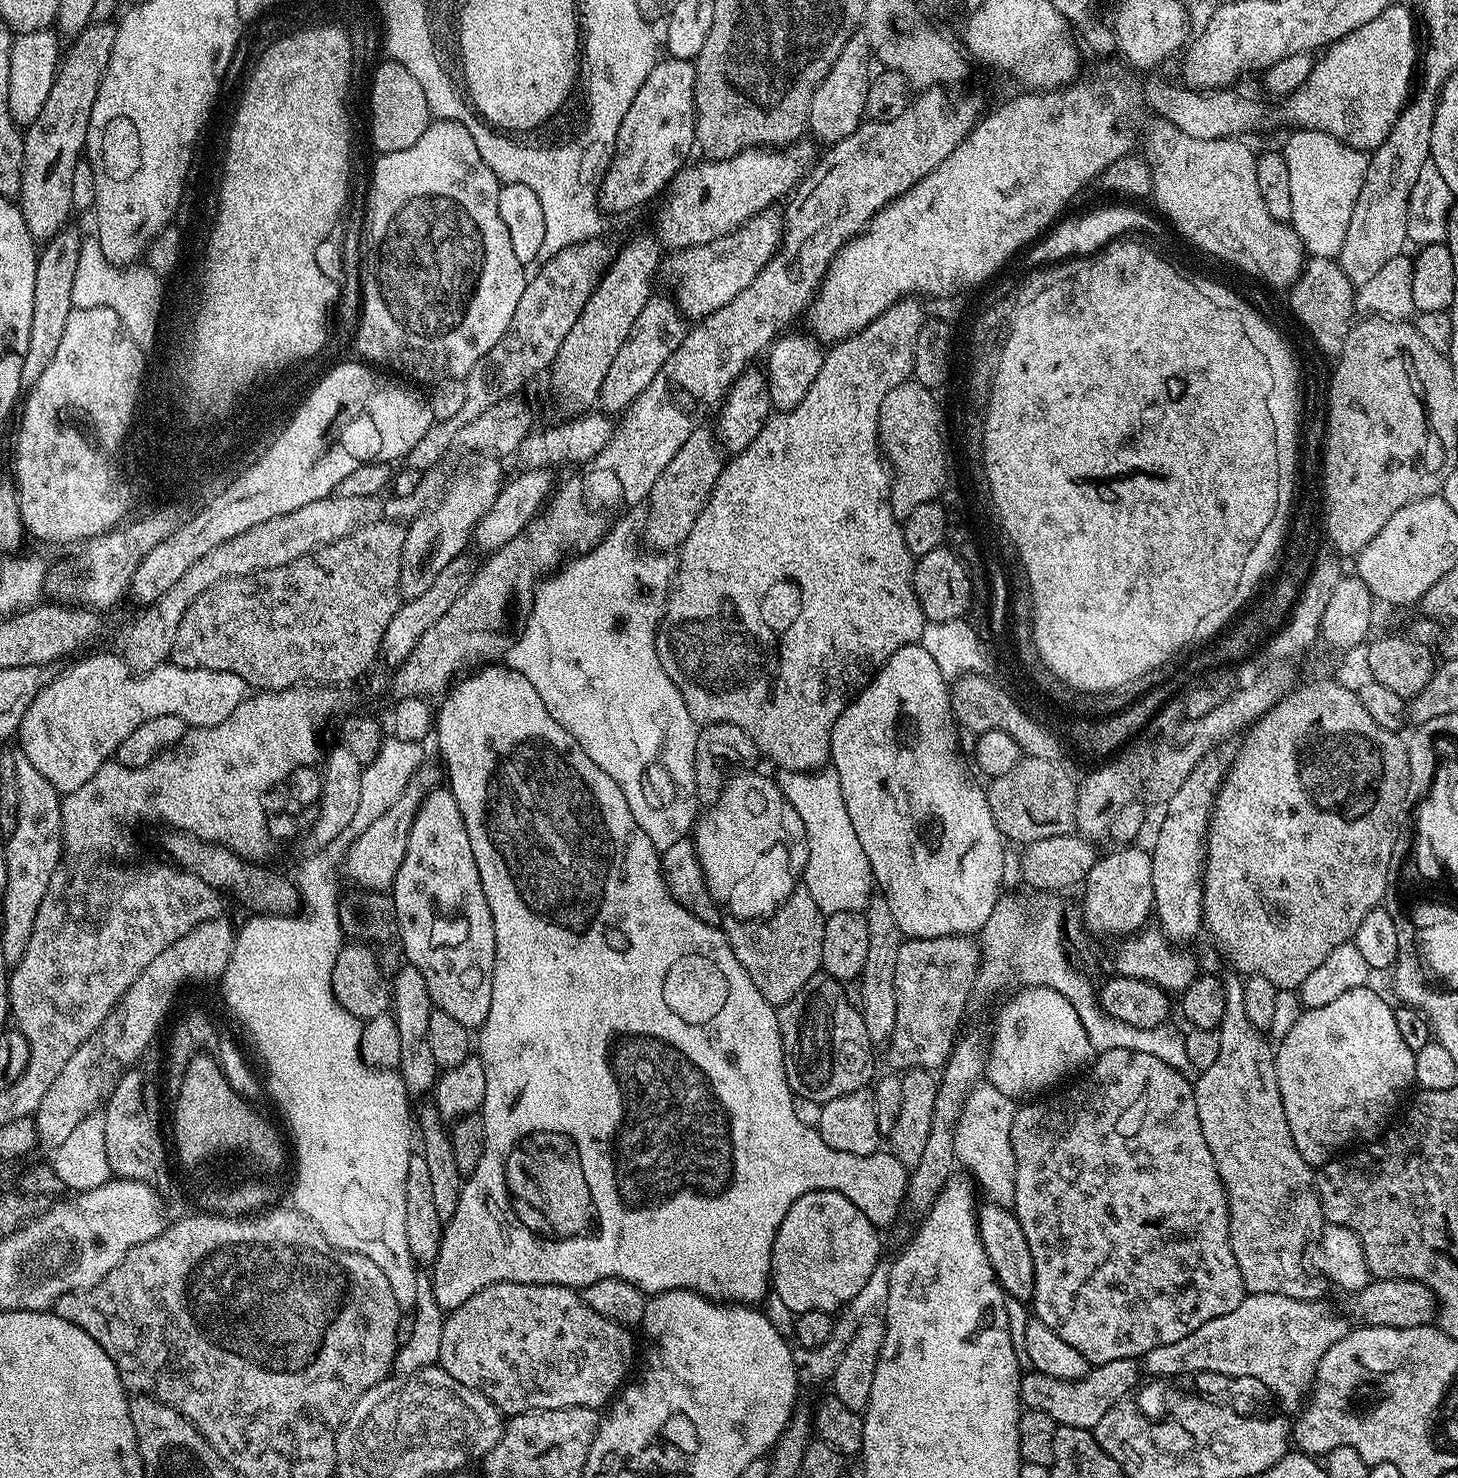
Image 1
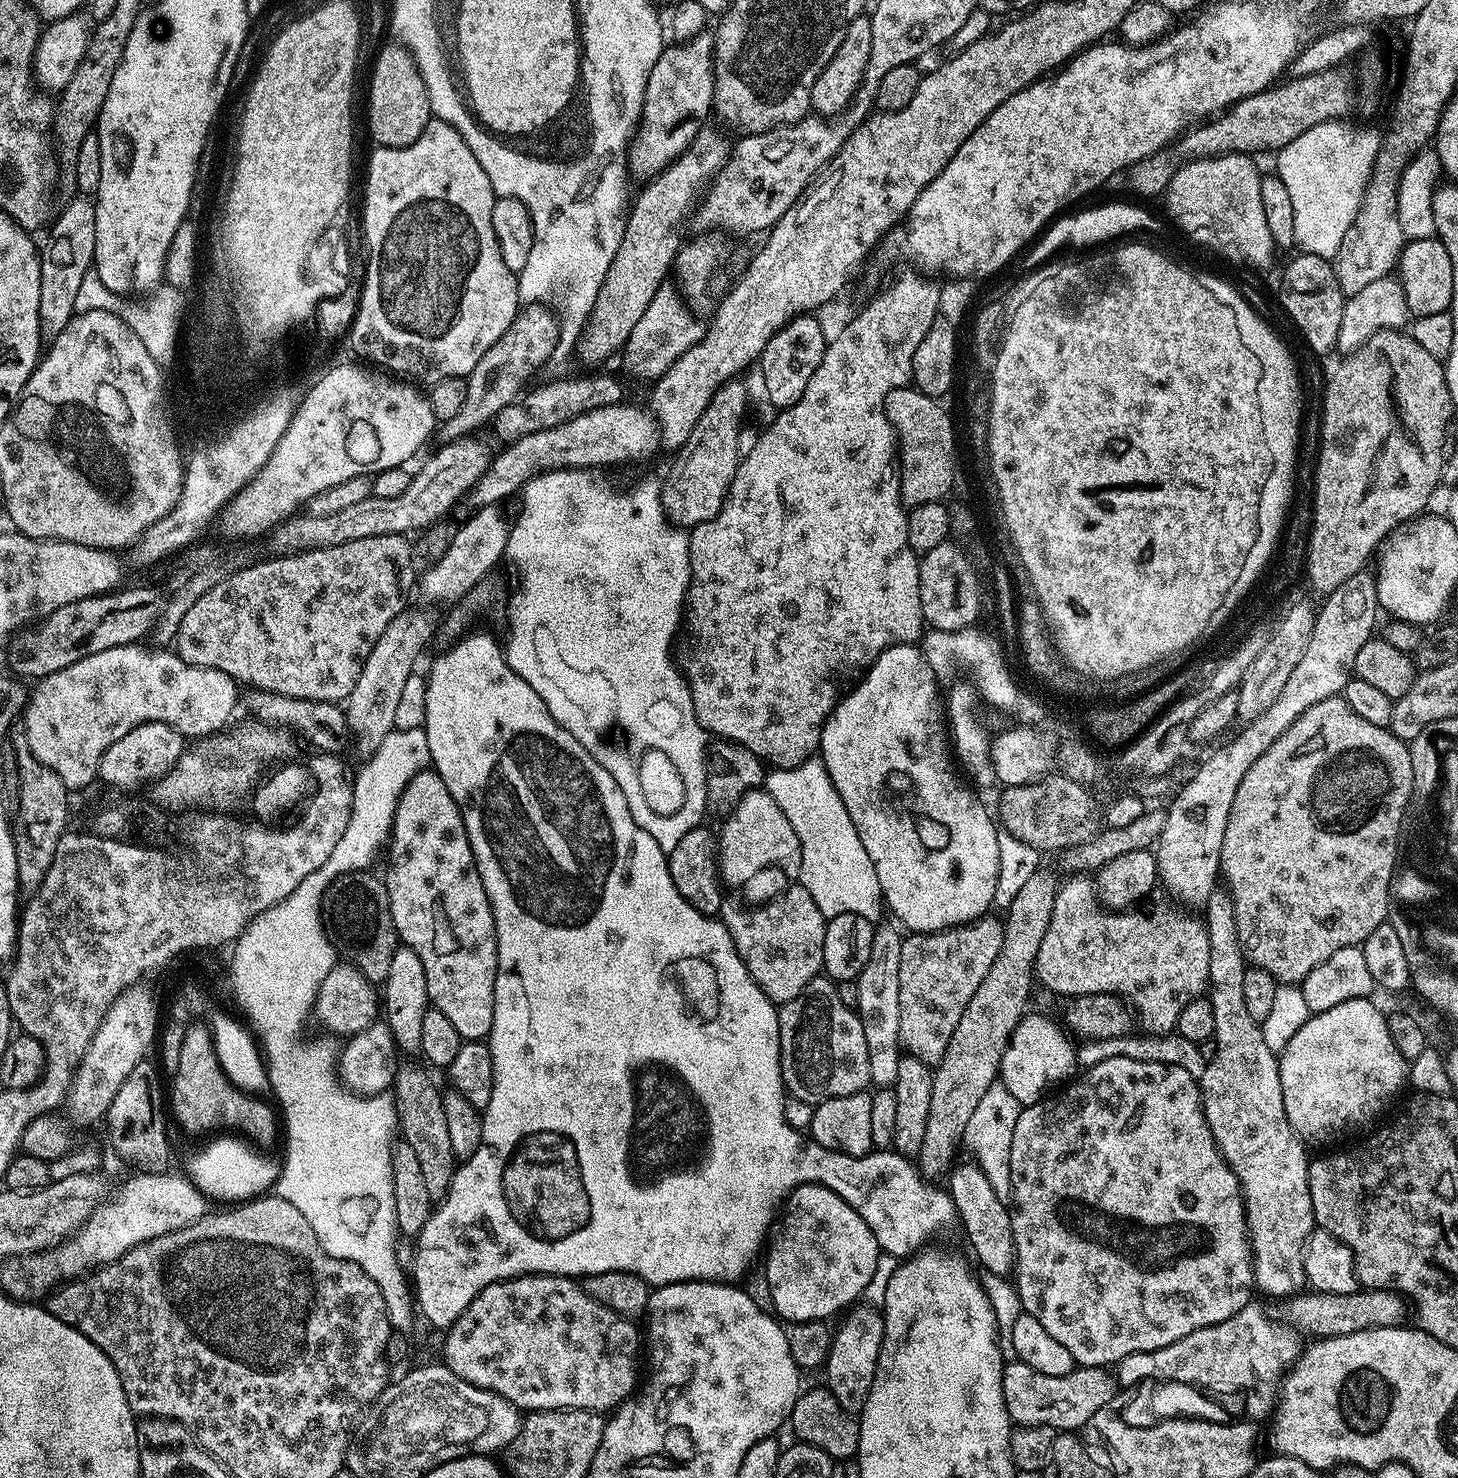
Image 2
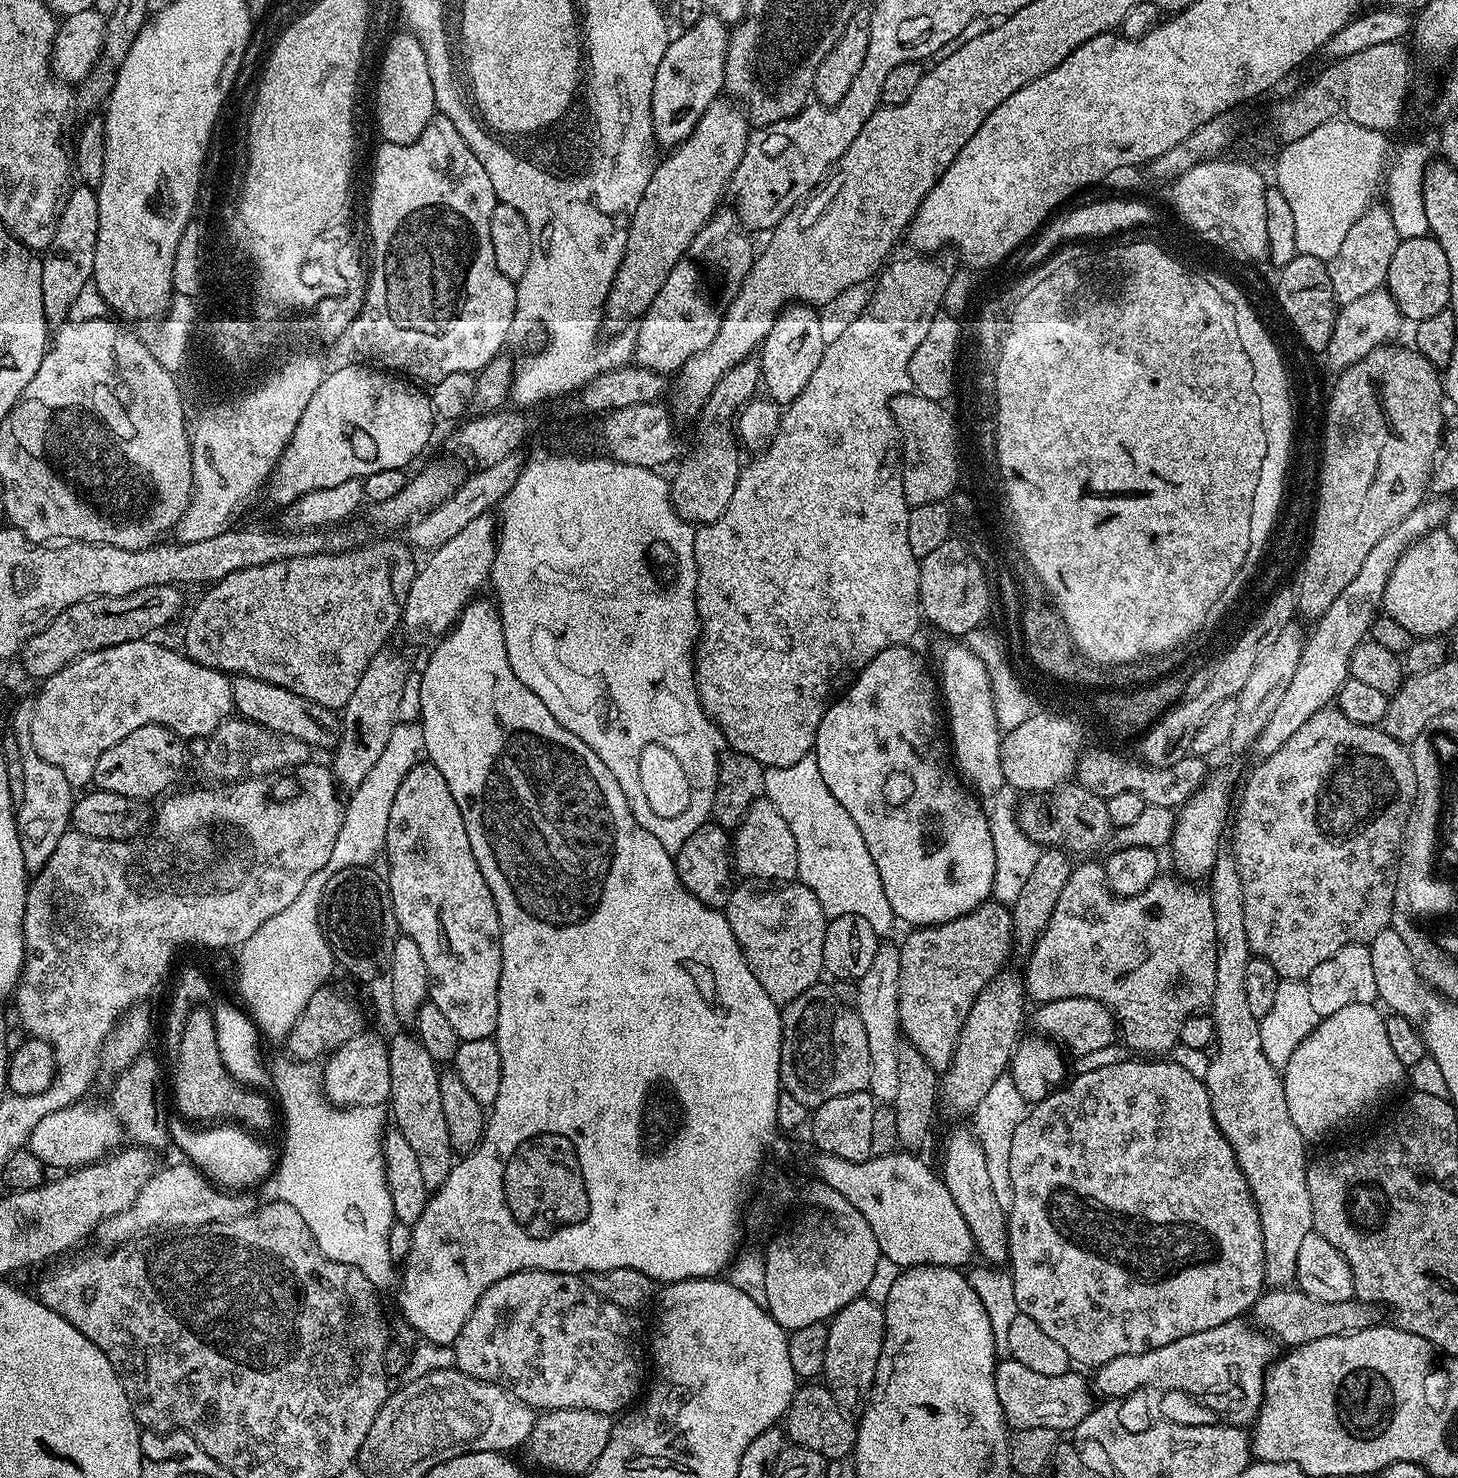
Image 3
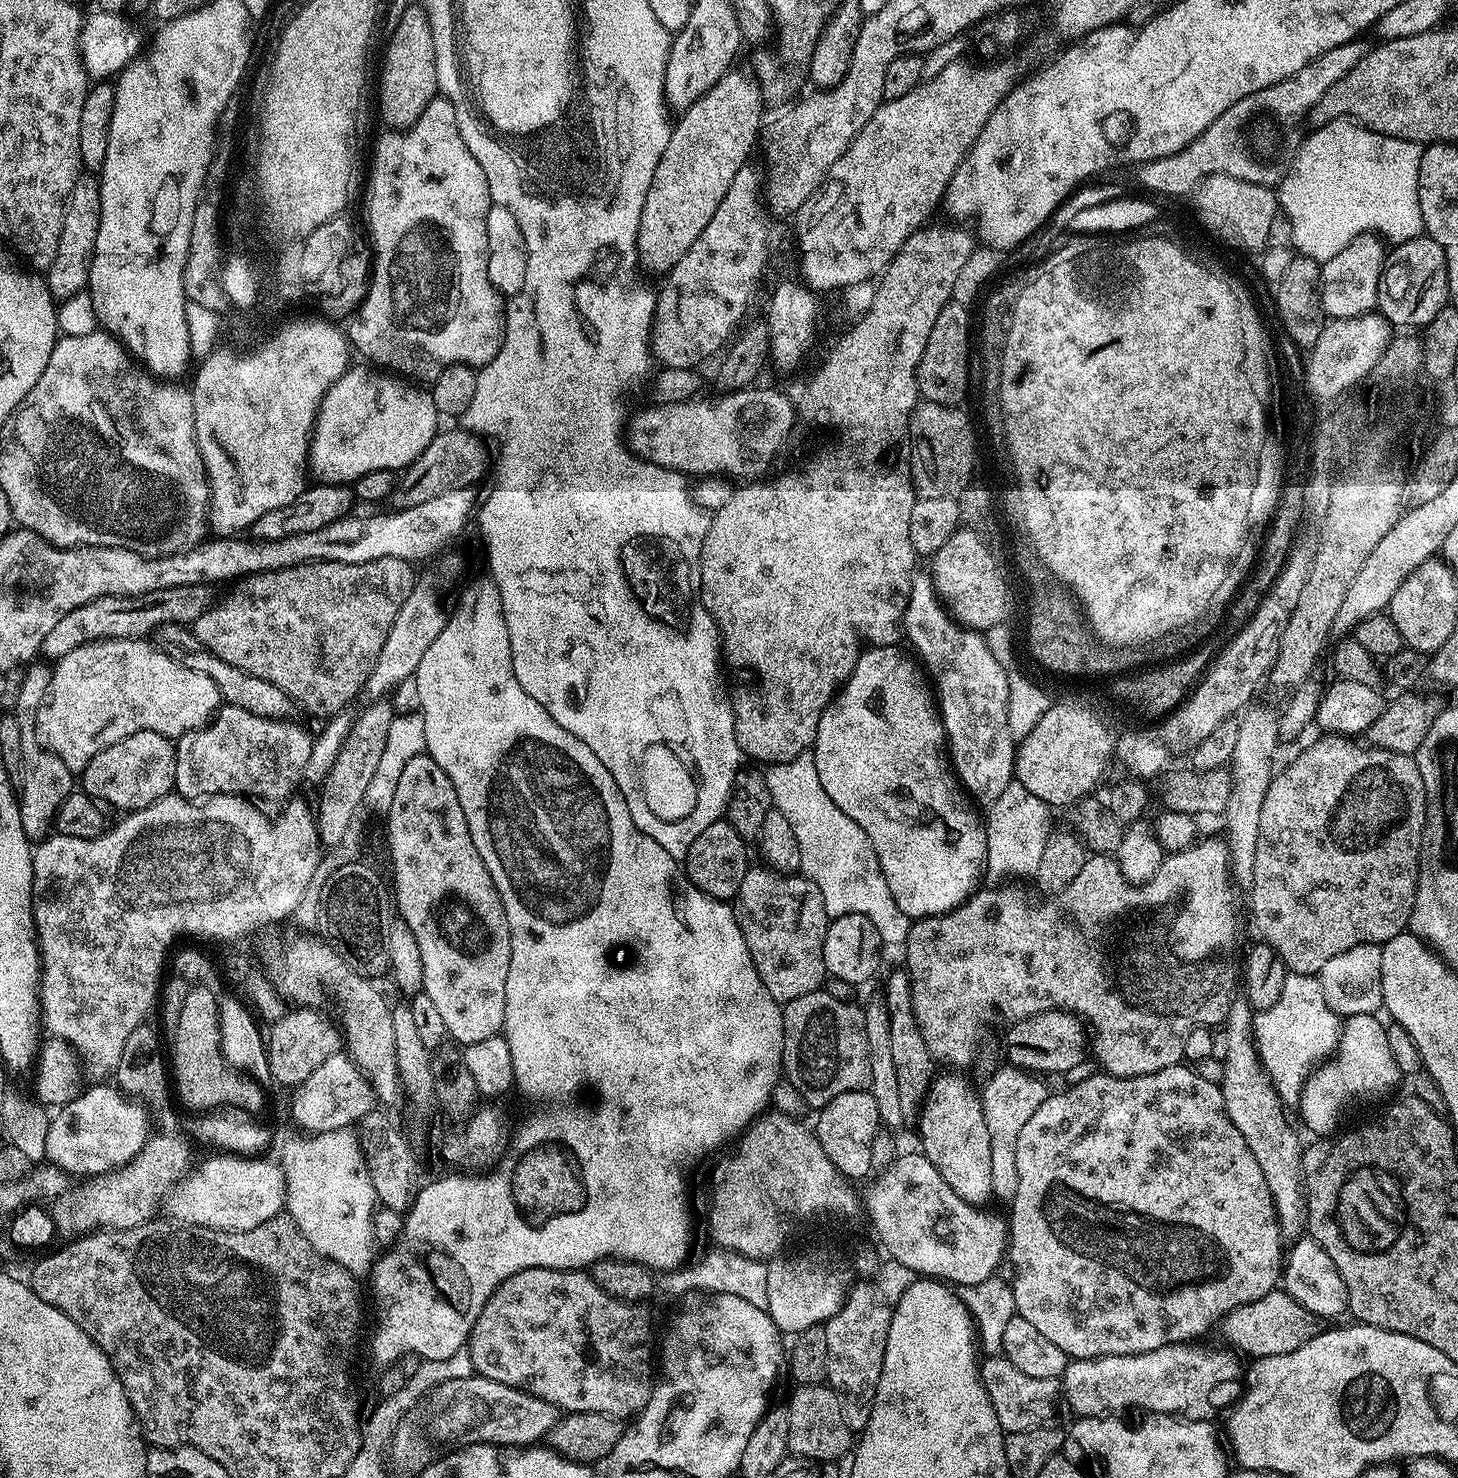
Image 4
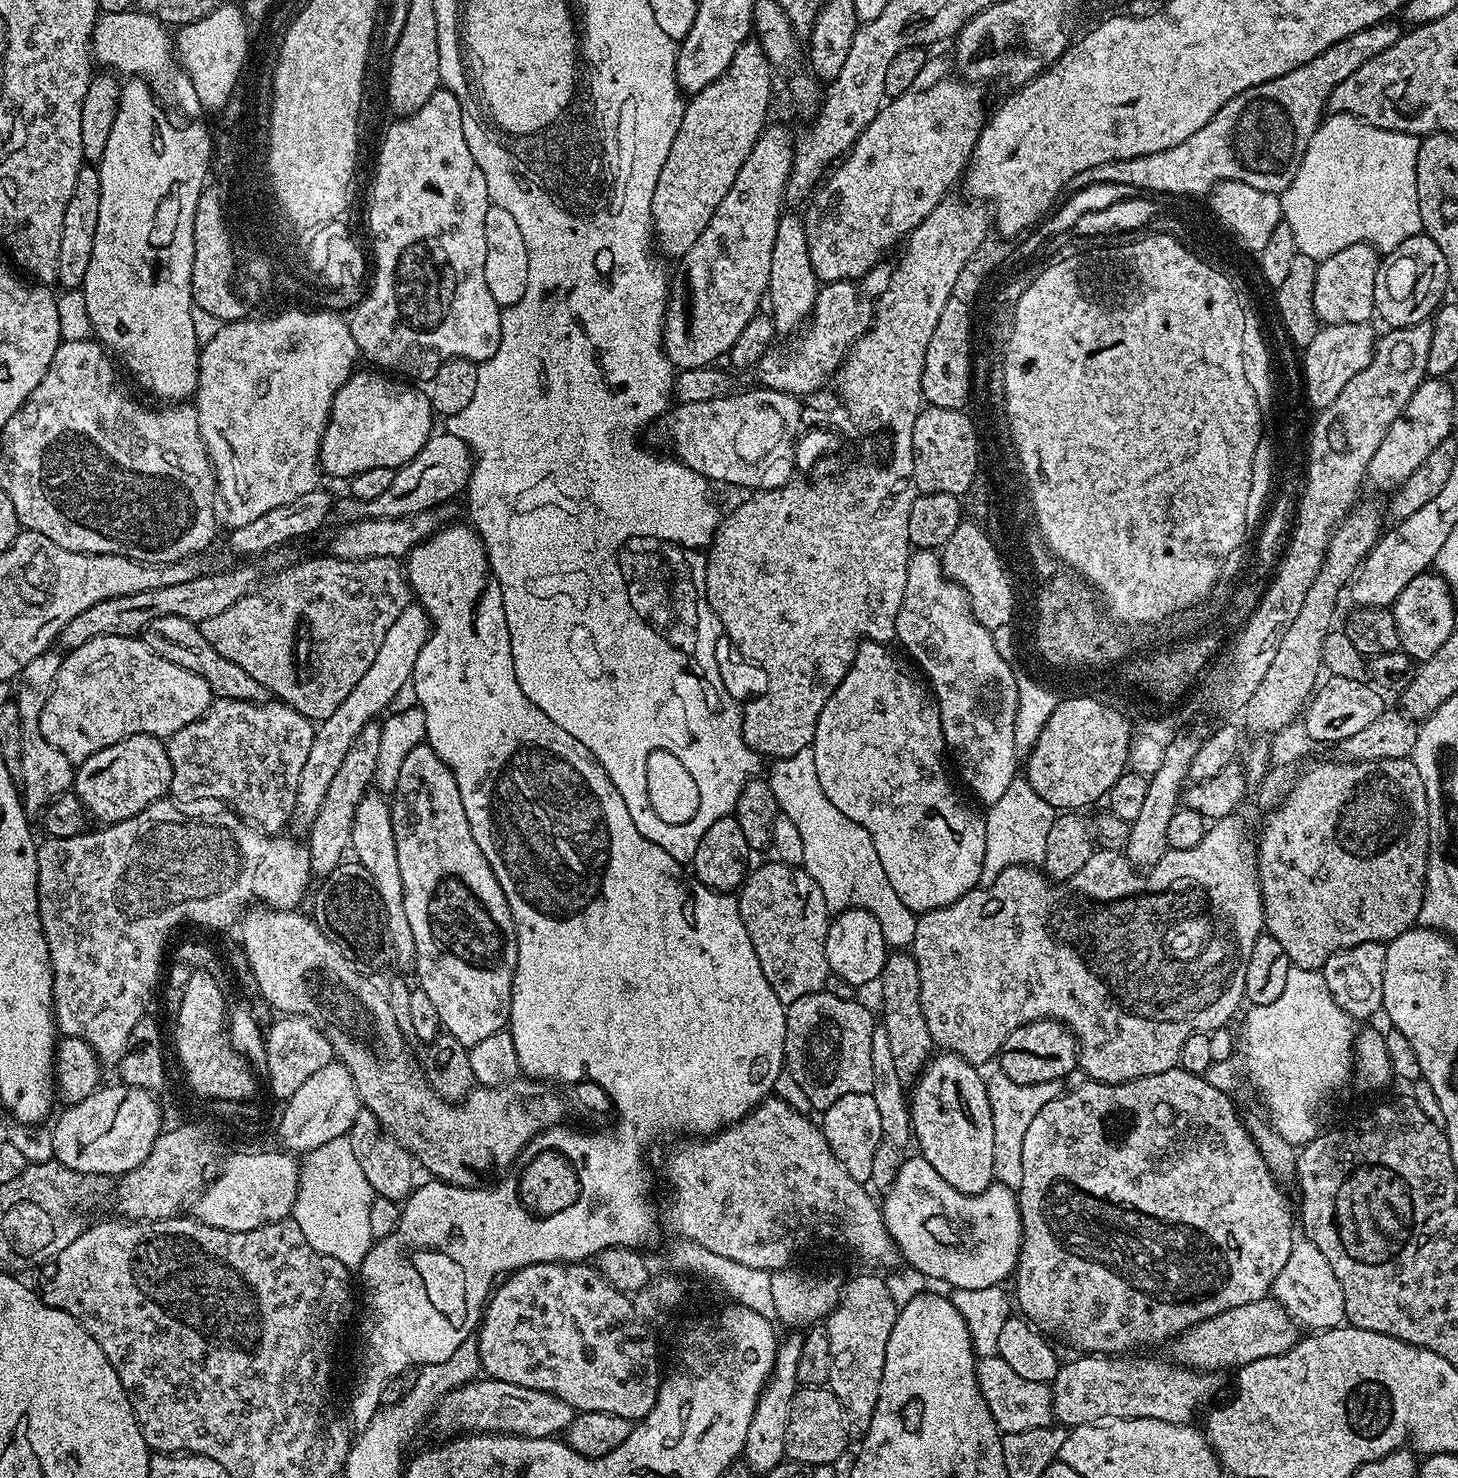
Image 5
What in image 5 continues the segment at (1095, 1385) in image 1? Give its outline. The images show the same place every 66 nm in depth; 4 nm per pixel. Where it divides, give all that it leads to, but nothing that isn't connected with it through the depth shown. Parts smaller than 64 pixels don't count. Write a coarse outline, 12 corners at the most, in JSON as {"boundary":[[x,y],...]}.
{"boundary":[[977,1359],[976,1381],[1001,1433],[1053,1423],[1051,1387]]}

